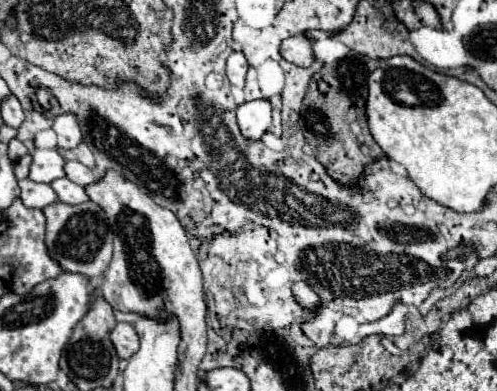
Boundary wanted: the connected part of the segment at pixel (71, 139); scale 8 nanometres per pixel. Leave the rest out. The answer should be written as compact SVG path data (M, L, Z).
M62 113L54 119L54 127L52 127L58 135L58 147L64 149L72 149L82 141L82 131L78 125L78 119L74 117L74 113Z

